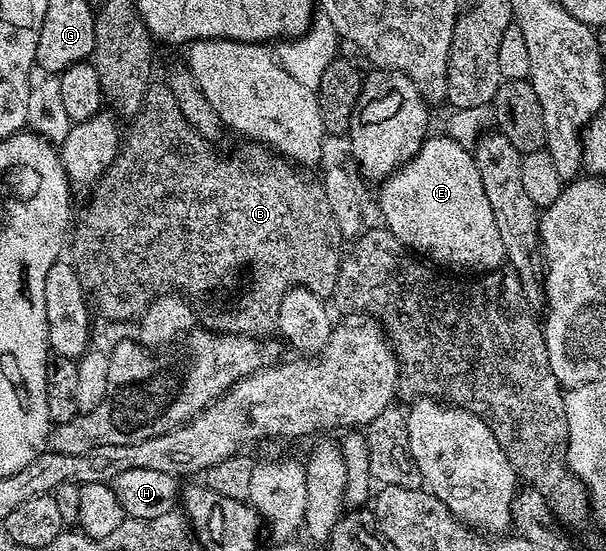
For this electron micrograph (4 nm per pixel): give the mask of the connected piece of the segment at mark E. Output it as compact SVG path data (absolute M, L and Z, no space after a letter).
M432 135L424 140L421 150L398 172L382 181L379 192L379 208L383 211L382 223L412 253L434 262L448 264L451 268L468 268L471 274L486 274L504 267L507 255L497 222L493 218L493 206L485 198L485 186L481 184L481 174L475 165L475 157L467 152L460 141L452 136Z

